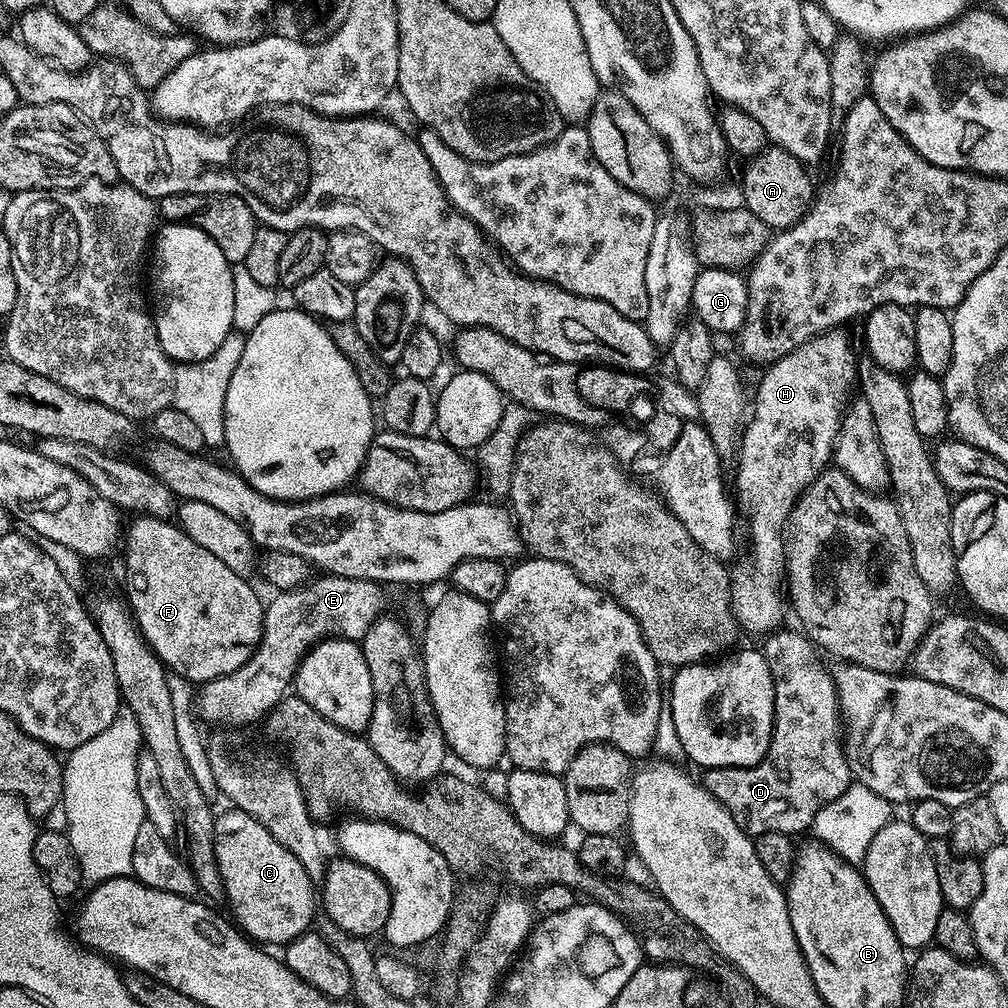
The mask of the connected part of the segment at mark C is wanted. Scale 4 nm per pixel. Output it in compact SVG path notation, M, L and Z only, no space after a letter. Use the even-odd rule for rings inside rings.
M221 811L214 826L214 858L218 858L218 870L228 891L227 903L232 904L231 915L253 941L264 946L289 944L309 931L317 919L317 885L306 874L306 866L262 822L245 812L231 811Z

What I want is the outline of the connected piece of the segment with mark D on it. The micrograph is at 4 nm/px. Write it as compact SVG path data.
M773 631L762 645L774 678L774 726L768 747L770 759L766 758L761 764L749 768L710 768L702 776L702 783L708 792L730 810L734 822L738 822L740 829L753 838L767 832L781 832L790 837L795 837L796 832L807 833L818 810L834 802L834 798L841 796L854 780L850 756L842 743L840 697L833 673L830 668L828 672L827 666L820 661L821 653L803 631L784 631Z

